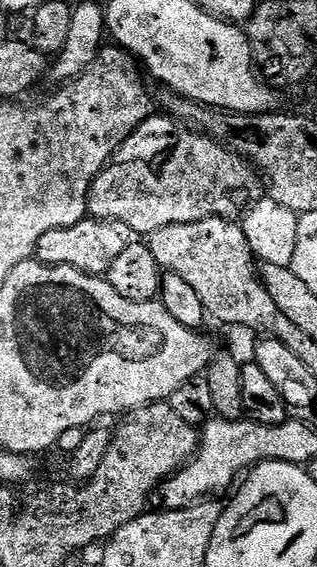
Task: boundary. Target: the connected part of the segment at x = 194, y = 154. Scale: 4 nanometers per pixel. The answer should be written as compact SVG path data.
M152 115L133 135L129 135L114 158L95 176L89 202L90 216L124 221L135 228L136 234L150 235L177 223L222 217L230 214L231 205L250 206L257 197L255 192L259 189L260 174L246 156L236 153L203 133L190 133L187 129L178 133L169 118Z

